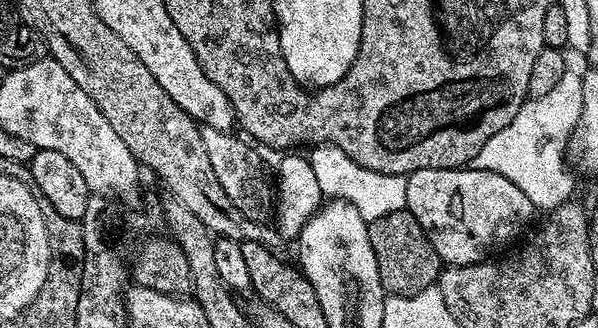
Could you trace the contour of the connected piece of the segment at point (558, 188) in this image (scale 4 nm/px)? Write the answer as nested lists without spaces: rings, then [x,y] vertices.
[[[567,69],[561,81],[545,97],[528,98],[505,129],[501,129],[501,133],[493,133],[493,137],[481,145],[481,153],[477,153],[473,165],[482,171],[509,177],[509,181],[513,181],[513,185],[533,201],[536,209],[550,213],[574,196],[571,194],[575,191],[576,172],[567,168],[567,159],[569,163],[571,135],[575,132],[582,108],[582,74],[578,70]]]

